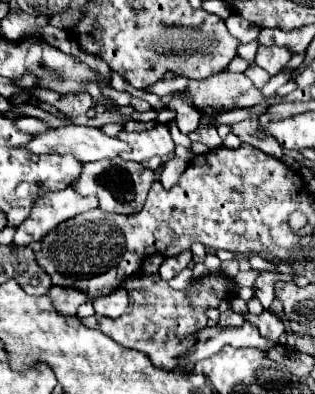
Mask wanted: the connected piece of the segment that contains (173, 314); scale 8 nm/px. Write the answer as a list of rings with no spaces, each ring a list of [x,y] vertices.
[[[141,268],[127,278],[122,287],[130,294],[130,304],[120,318],[110,320],[106,316],[94,314],[90,318],[80,318],[80,322],[104,332],[108,338],[124,348],[144,352],[156,368],[166,370],[174,370],[178,366],[178,356],[186,352],[192,340],[190,334],[206,326],[208,318],[204,316],[204,310],[210,306],[218,306],[222,300],[228,298],[228,276],[222,272],[204,276],[200,280],[200,294],[174,290],[158,276],[145,275]]]

